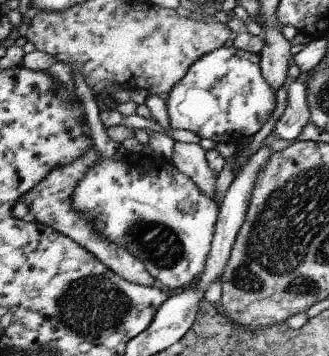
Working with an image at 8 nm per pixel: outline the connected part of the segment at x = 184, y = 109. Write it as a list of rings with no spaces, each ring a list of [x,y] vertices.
[[[219,47],[200,56],[175,83],[164,100],[171,128],[190,130],[201,140],[239,142],[253,136],[275,108],[275,94],[263,78],[258,54]]]

